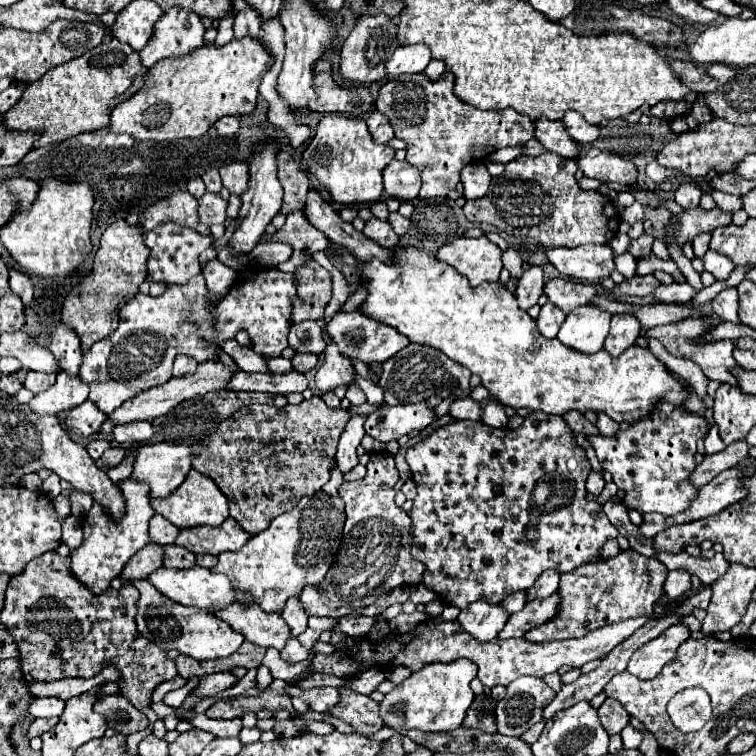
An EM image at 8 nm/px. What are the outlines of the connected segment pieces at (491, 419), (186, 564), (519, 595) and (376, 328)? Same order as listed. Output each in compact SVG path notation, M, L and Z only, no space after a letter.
M490 398L488 404L482 406L482 422L488 426L506 426L508 416L504 414L504 408Z
M166 544L164 548L164 566L166 568L190 568L194 566L196 556L192 552L186 552L186 548L176 544Z
M514 592L514 596L508 596L506 600L502 600L502 608L506 608L510 614L522 610L526 604L526 592Z
M354 310L354 312L336 312L330 320L326 320L324 326L328 330L330 340L338 346L342 356L356 358L356 360L362 360L366 364L382 364L388 358L392 358L398 350L402 350L410 344L410 340L406 340L406 336L398 334L388 324L376 322L376 320L368 318L366 314L362 314L358 310Z

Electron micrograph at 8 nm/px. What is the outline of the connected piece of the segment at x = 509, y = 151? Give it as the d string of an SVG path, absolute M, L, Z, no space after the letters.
M516 146L516 148L500 148L498 152L494 152L494 154L490 154L490 162L502 162L502 164L506 164L506 162L510 162L510 160L514 160L516 156L520 156L522 154L522 150L520 150L520 146Z

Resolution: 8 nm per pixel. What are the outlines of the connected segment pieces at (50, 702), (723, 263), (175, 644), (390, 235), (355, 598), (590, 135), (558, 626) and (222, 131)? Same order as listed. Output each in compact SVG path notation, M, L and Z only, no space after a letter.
M42 696L42 698L36 698L36 700L30 704L30 714L32 714L34 718L60 716L60 714L62 714L62 708L64 708L64 700L54 698L54 696Z
M708 250L706 256L704 256L704 268L706 268L710 274L714 274L716 280L728 280L736 266L734 266L726 256Z
M134 580L132 584L140 590L138 616L136 616L138 630L158 648L166 652L178 650L180 654L192 656L196 660L216 660L234 654L244 642L242 634L232 630L224 620L212 616L208 610L184 608L180 604L174 604L172 600L162 596L148 580Z
M372 218L366 222L366 228L362 230L370 240L374 240L376 244L384 246L384 248L396 248L398 246L398 236L396 232L390 228L388 222Z
M376 452L370 454L370 462L366 466L366 476L362 480L356 482L344 482L340 486L340 498L346 504L346 526L344 526L344 536L342 536L342 544L338 550L338 556L334 560L336 566L330 566L326 578L314 586L314 588L306 588L300 596L306 614L314 614L314 616L330 616L330 618L340 618L350 614L356 608L364 608L374 604L374 600L380 594L390 592L396 586L402 584L420 584L422 582L422 572L424 572L424 564L414 560L410 556L410 548L412 548L412 534L410 534L410 516L396 506L394 502L394 484L398 482L398 470L394 466L394 456L388 452Z
M568 110L562 118L562 124L568 132L570 138L574 138L578 144L590 144L594 142L594 138L598 138L598 126L588 124L578 112Z
M620 550L616 556L592 562L574 572L560 574L560 606L558 614L524 634L528 642L544 644L564 638L580 638L606 624L616 624L628 618L652 616L654 604L664 596L664 580L668 568L658 558L642 556L634 550Z
M224 116L214 126L216 126L220 136L234 136L238 132L238 128L240 128L240 122L238 122L236 116Z

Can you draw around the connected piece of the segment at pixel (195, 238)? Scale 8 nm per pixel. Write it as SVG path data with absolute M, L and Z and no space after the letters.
M164 224L162 228L156 228L156 232L146 232L144 238L146 246L152 250L148 258L148 274L154 282L164 282L166 286L184 284L190 276L198 274L200 272L198 256L202 250L212 246L212 238L202 236L192 228L182 228L176 224Z

